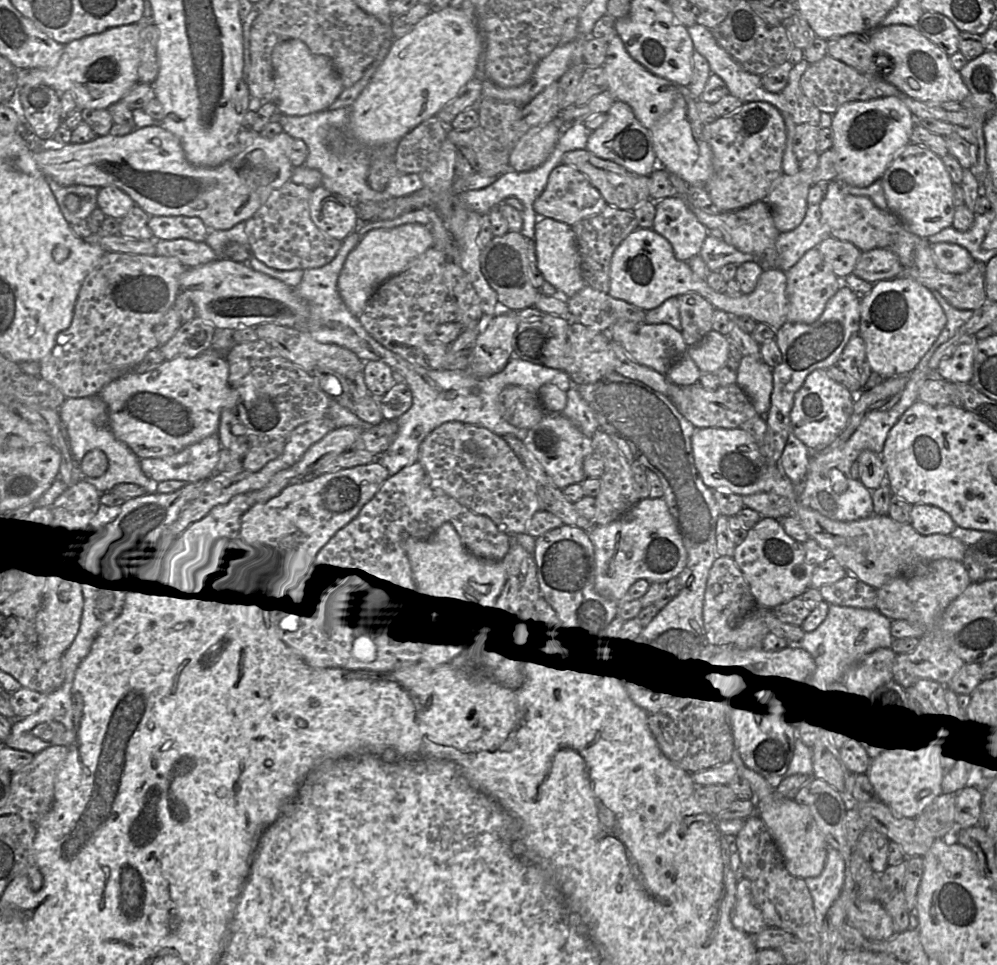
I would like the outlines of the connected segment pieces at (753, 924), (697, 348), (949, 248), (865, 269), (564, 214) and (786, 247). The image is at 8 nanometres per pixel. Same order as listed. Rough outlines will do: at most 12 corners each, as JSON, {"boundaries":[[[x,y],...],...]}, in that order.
{"boundaries":[[[745,877],[736,886],[731,921],[752,936],[768,927]],[[715,330],[687,353],[702,373],[729,357],[730,340]],[[931,245],[943,272],[960,274],[976,262],[964,247]],[[889,248],[861,252],[853,270],[874,284],[901,275]],[[561,163],[534,201],[572,226],[606,204],[584,173]],[[828,181],[808,192],[805,217],[776,240],[787,271],[829,235],[820,203]]]}

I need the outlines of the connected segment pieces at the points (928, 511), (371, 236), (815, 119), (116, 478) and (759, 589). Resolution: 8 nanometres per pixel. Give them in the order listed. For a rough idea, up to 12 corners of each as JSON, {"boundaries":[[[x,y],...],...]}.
{"boundaries":[[[929,504],[911,507],[910,525],[921,535],[950,535],[957,526]],[[419,223],[373,229],[338,278],[359,318],[376,288],[434,243]],[[793,65],[782,90],[796,124],[820,125],[821,111],[807,98],[800,80],[809,66]],[[98,395],[66,399],[59,417],[78,465],[91,451],[107,459],[89,486],[120,484],[155,493],[140,460],[109,429]],[[761,517],[732,558],[760,608],[810,588],[815,566]]]}

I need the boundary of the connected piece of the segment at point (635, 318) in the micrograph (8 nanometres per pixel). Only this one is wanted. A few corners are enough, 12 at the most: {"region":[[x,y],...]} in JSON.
{"region":[[586,285],[567,299],[568,320],[606,332],[645,323],[646,312]]}

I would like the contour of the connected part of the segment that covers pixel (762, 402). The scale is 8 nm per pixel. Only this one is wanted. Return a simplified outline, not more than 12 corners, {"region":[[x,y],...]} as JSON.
{"region":[[743,356],[736,383],[757,414],[770,408],[772,368]]}

